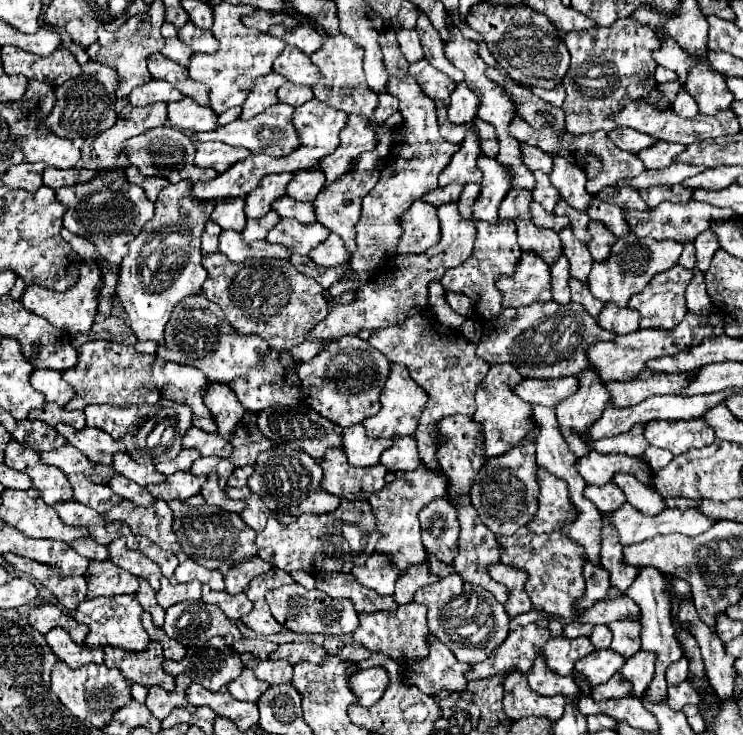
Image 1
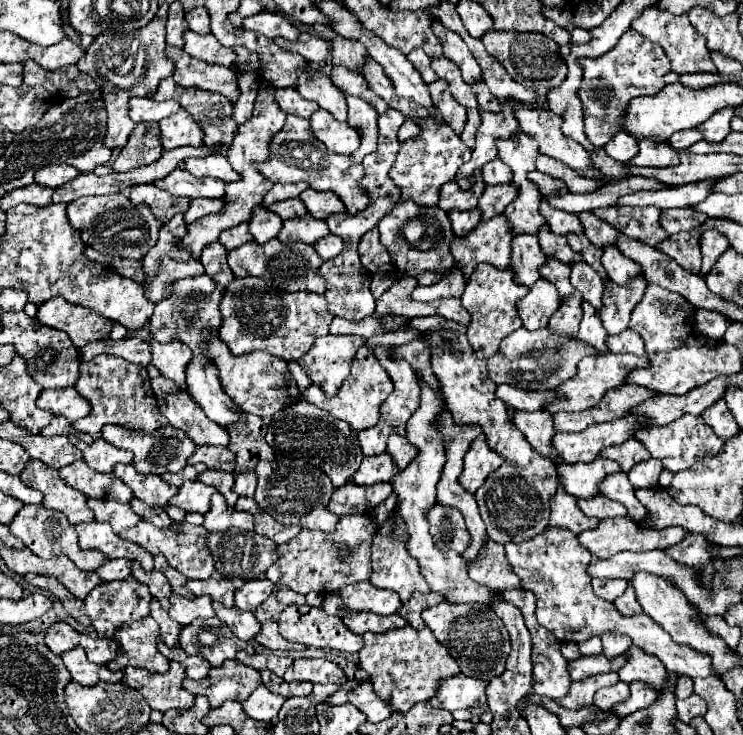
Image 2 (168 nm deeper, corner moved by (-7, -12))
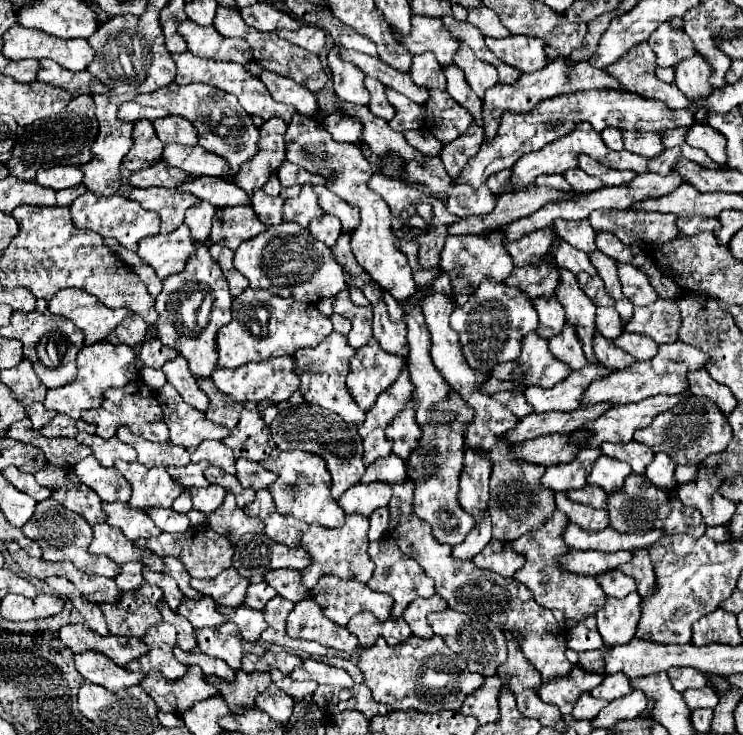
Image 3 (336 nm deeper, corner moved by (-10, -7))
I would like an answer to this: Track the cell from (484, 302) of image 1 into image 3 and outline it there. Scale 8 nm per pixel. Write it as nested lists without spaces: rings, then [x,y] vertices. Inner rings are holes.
[[[482,279],[478,291],[470,295],[466,305],[454,309],[454,313],[450,315],[450,323],[460,335],[468,365],[482,373],[490,373],[492,365],[518,359],[520,339],[538,327],[538,315],[530,299],[526,299],[526,295],[518,291],[518,287]]]

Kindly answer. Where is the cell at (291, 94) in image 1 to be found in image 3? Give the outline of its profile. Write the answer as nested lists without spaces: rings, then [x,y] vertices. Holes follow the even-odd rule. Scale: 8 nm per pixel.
[[[262,71],[260,79],[266,85],[266,89],[270,91],[274,101],[292,105],[298,113],[302,113],[306,117],[314,117],[320,111],[314,93],[308,91],[304,85],[298,85],[292,79],[284,77],[284,75],[270,73],[270,71]]]

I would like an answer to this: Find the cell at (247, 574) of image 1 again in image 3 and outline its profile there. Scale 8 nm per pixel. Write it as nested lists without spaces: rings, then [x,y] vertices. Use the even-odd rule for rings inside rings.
[[[252,583],[248,587],[248,593],[246,593],[246,599],[244,599],[244,605],[252,607],[252,609],[264,609],[264,605],[276,595],[276,591],[266,583]]]

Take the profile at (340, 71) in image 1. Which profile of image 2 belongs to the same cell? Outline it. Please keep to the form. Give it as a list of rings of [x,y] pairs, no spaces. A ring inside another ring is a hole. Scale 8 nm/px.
[[[333,68],[333,76],[331,76],[331,82],[335,86],[339,86],[339,90],[343,90],[345,94],[357,94],[357,96],[367,96],[367,80],[357,74],[357,72],[351,72],[347,68]]]

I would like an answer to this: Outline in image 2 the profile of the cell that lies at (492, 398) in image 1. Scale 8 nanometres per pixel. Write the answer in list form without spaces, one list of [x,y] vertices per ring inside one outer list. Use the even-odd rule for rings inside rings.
[[[483,434],[479,438],[475,438],[475,444],[471,444],[467,456],[465,456],[465,468],[459,476],[459,484],[469,492],[475,494],[477,488],[481,488],[481,484],[485,482],[485,478],[499,468],[499,464],[503,464],[503,458],[489,450],[487,442],[483,440]]]

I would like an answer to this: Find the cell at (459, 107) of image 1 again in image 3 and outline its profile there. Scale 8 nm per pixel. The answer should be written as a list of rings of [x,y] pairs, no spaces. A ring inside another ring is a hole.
[[[472,123],[464,135],[460,135],[456,141],[452,141],[444,147],[442,159],[444,159],[446,171],[450,173],[452,179],[456,179],[458,173],[462,171],[462,167],[468,163],[468,159],[476,155],[482,141],[484,141],[484,129],[476,123]]]

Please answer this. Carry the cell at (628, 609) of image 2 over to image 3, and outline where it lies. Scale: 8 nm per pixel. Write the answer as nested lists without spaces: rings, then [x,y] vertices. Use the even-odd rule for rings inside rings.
[[[634,591],[624,599],[608,597],[602,611],[596,613],[598,631],[606,645],[630,643],[636,635],[638,619],[642,617],[642,597]]]

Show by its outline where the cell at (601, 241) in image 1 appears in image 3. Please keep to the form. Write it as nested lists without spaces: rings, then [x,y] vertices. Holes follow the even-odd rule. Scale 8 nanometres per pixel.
[[[618,263],[618,277],[622,283],[622,293],[634,303],[634,305],[648,305],[656,301],[656,291],[646,279],[644,271],[638,271],[638,267],[630,267],[628,263]]]

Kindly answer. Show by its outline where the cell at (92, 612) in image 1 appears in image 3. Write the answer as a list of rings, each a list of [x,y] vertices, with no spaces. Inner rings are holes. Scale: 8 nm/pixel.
[[[160,623],[158,627],[150,627],[150,633],[140,637],[150,651],[142,655],[142,659],[136,659],[126,667],[128,671],[160,671],[166,679],[178,679],[186,673],[186,667],[178,663],[172,649],[176,647],[176,629],[170,623]]]

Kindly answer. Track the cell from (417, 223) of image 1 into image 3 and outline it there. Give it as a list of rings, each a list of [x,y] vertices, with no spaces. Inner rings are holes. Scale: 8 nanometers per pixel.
[[[374,173],[372,179],[370,179],[370,189],[380,193],[382,199],[388,203],[390,211],[392,211],[392,217],[400,217],[400,213],[404,209],[408,209],[410,205],[416,205],[416,203],[422,203],[426,201],[426,193],[402,183],[402,181],[392,181],[392,179],[386,179],[384,175],[380,173]]]

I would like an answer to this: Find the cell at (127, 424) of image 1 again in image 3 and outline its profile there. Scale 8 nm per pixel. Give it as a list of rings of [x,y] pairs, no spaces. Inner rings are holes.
[[[118,427],[116,437],[122,443],[128,443],[136,449],[138,461],[146,467],[184,467],[190,463],[190,455],[194,449],[188,447],[174,447],[170,441],[166,443],[150,443],[148,439],[142,439],[128,431],[126,427]]]

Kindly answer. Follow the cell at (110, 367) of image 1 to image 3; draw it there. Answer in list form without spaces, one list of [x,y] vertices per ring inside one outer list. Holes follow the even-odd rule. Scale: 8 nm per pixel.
[[[134,371],[134,377],[128,381],[128,387],[108,389],[104,393],[102,405],[98,409],[84,411],[82,419],[96,425],[96,435],[98,437],[110,439],[110,437],[116,435],[116,427],[126,425],[134,435],[140,435],[148,441],[168,441],[168,431],[166,431],[166,423],[162,419],[162,409],[158,407],[154,391],[140,379],[138,371]]]

